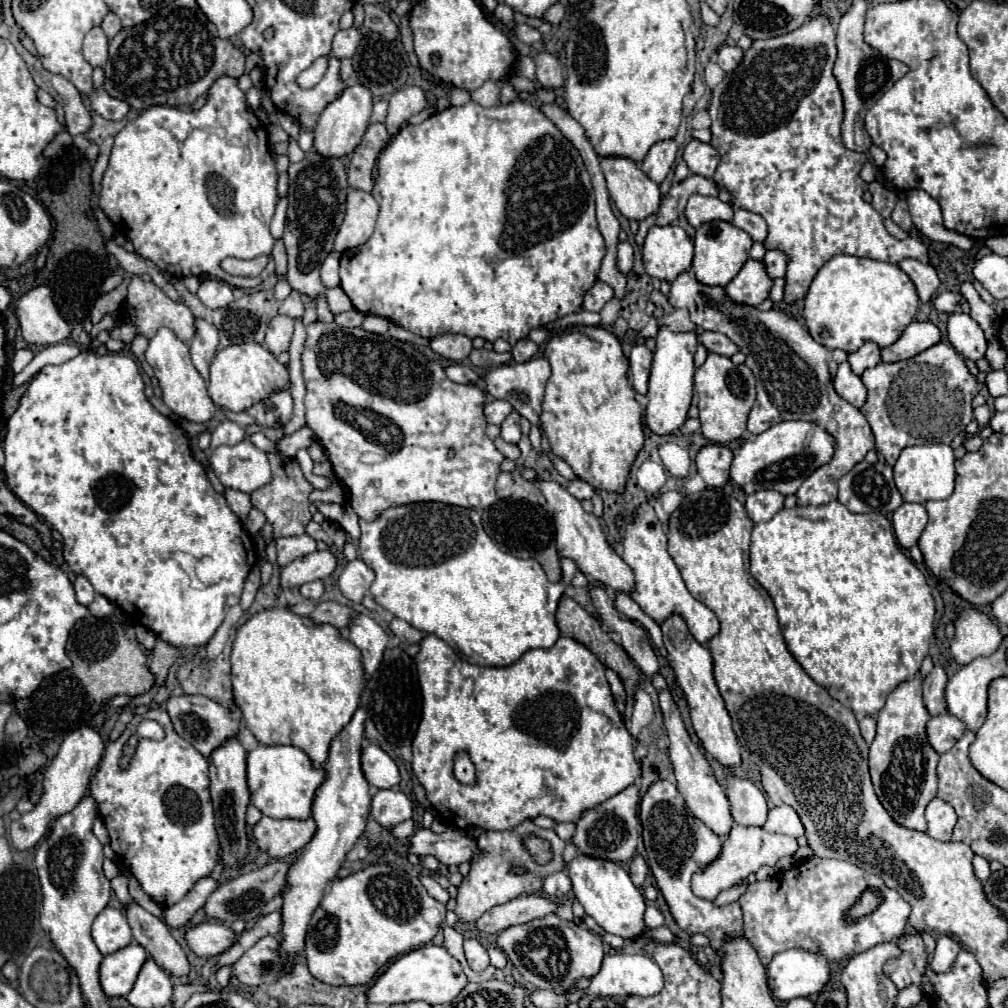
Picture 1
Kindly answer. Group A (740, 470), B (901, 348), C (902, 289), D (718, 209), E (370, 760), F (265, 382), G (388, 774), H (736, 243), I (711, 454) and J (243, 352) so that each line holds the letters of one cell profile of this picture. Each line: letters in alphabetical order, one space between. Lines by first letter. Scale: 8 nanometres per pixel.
A
B
C
D
E G
F J
H
I

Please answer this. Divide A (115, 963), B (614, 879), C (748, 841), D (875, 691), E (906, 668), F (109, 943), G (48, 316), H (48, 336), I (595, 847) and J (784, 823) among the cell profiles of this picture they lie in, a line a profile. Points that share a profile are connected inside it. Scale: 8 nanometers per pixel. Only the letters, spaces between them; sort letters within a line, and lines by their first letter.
A
B
C
D E
F
G H
I
J

